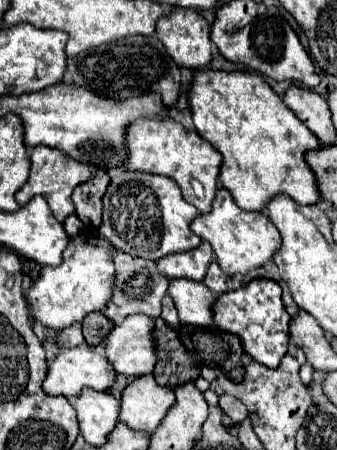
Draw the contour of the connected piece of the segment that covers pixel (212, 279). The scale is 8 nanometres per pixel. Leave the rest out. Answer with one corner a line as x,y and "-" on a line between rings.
211,261
209,271
207,271
203,283
205,283
215,295
221,295
221,293
225,293
225,291
235,289
235,285
233,285
233,277
227,275
227,273
223,273
223,271
219,269
219,263
217,263
217,261

